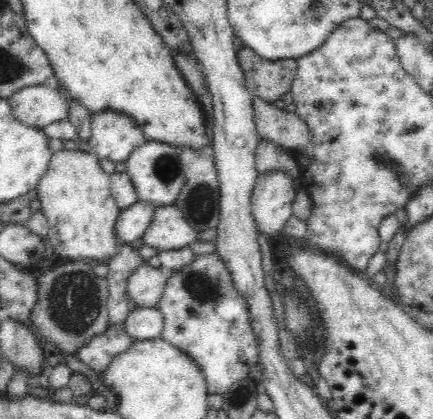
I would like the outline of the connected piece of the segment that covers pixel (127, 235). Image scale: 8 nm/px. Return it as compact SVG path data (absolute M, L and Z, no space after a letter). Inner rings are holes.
M142 200L135 201L132 205L121 209L116 221L116 237L119 244L136 243L145 234L158 204Z

